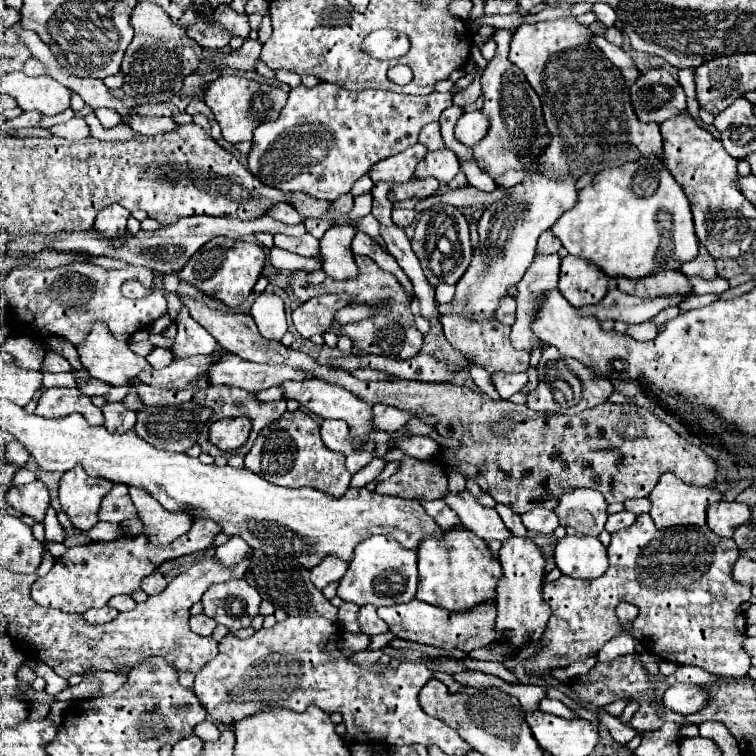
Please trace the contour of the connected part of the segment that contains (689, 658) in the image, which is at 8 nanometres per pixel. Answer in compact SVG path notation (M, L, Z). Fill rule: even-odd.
M643 513L635 523L619 533L611 535L609 545L609 569L603 577L581 581L561 575L543 587L543 599L551 605L553 615L541 637L541 647L535 655L523 661L523 669L529 675L551 675L553 669L565 669L571 663L587 661L591 653L597 653L607 641L621 633L633 635L649 653L661 657L663 661L677 661L681 665L697 665L715 675L747 675L751 667L751 657L743 649L745 639L745 615L741 603L749 601L751 589L739 585L731 577L733 563L739 551L733 539L715 535L709 527L673 527L659 531L653 519ZM627 601L639 609L639 615L631 623L621 623L617 619L617 605Z

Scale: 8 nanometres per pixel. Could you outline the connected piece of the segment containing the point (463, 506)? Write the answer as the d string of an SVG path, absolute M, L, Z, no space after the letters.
M463 491L459 495L447 493L443 501L461 517L461 523L481 539L485 541L497 539L503 543L505 539L511 537L511 531L503 525L497 511L479 505L469 491Z

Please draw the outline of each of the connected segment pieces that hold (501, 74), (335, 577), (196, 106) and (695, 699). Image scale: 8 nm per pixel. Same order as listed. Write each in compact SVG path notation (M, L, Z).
M501 29L493 35L493 41L497 43L497 53L493 61L487 63L481 75L483 85L483 115L489 119L489 131L487 135L473 147L473 157L477 159L479 167L497 181L505 171L517 169L525 171L529 169L535 159L545 151L549 143L547 127L543 121L541 101L533 87L527 83L525 75L507 59L509 53L509 41L511 31Z
M327 557L327 559L323 559L321 565L311 569L311 581L319 591L323 591L323 587L327 587L329 583L339 581L345 575L345 571L347 571L345 561L335 559L335 557Z
M195 99L195 101L191 101L191 105L187 107L187 113L191 113L191 115L195 115L195 113L201 113L201 115L205 115L207 119L213 119L213 111L201 101L201 99Z
M677 683L663 693L663 705L681 715L691 715L701 711L701 707L705 707L707 701L709 695L705 695L705 685Z

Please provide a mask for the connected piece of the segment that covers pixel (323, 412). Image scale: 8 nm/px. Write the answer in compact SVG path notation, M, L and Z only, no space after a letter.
M303 379L303 381L285 381L279 385L281 391L283 391L283 397L285 399L295 399L299 401L307 411L319 415L321 419L343 419L347 421L347 425L351 427L353 431L353 437L355 437L355 443L369 443L369 439L365 437L367 433L373 431L371 427L371 405L357 399L353 393L337 387L337 385L331 385L331 383L325 383L321 379Z

